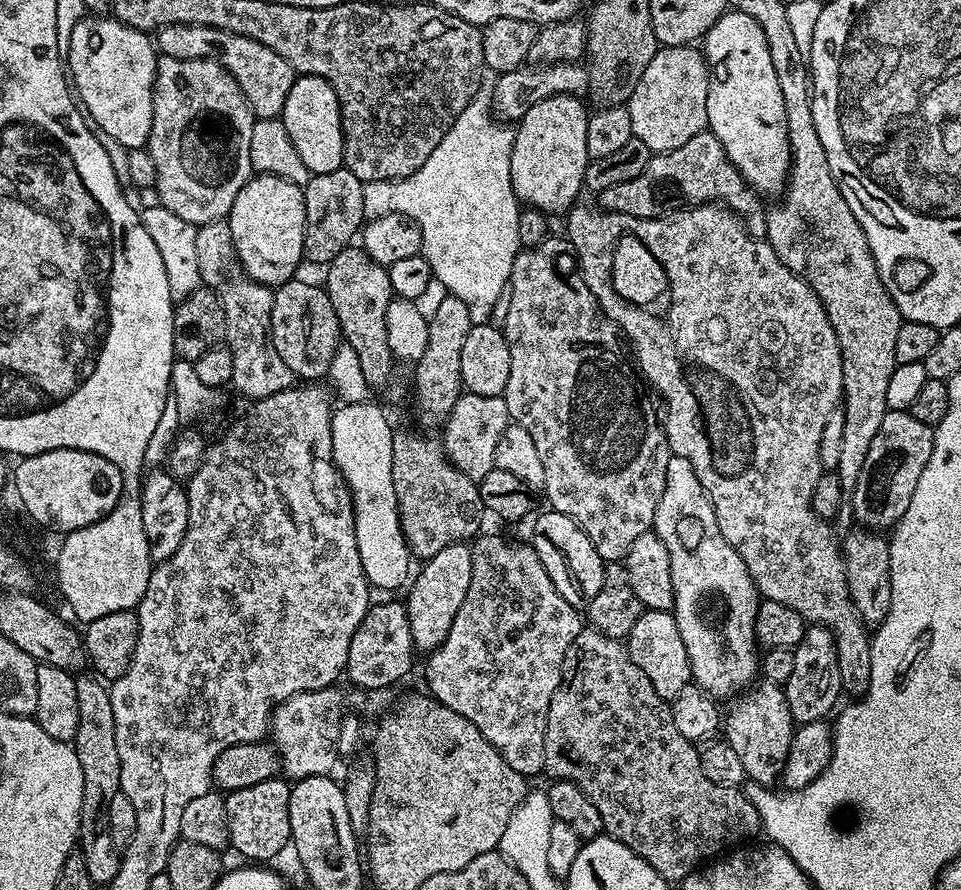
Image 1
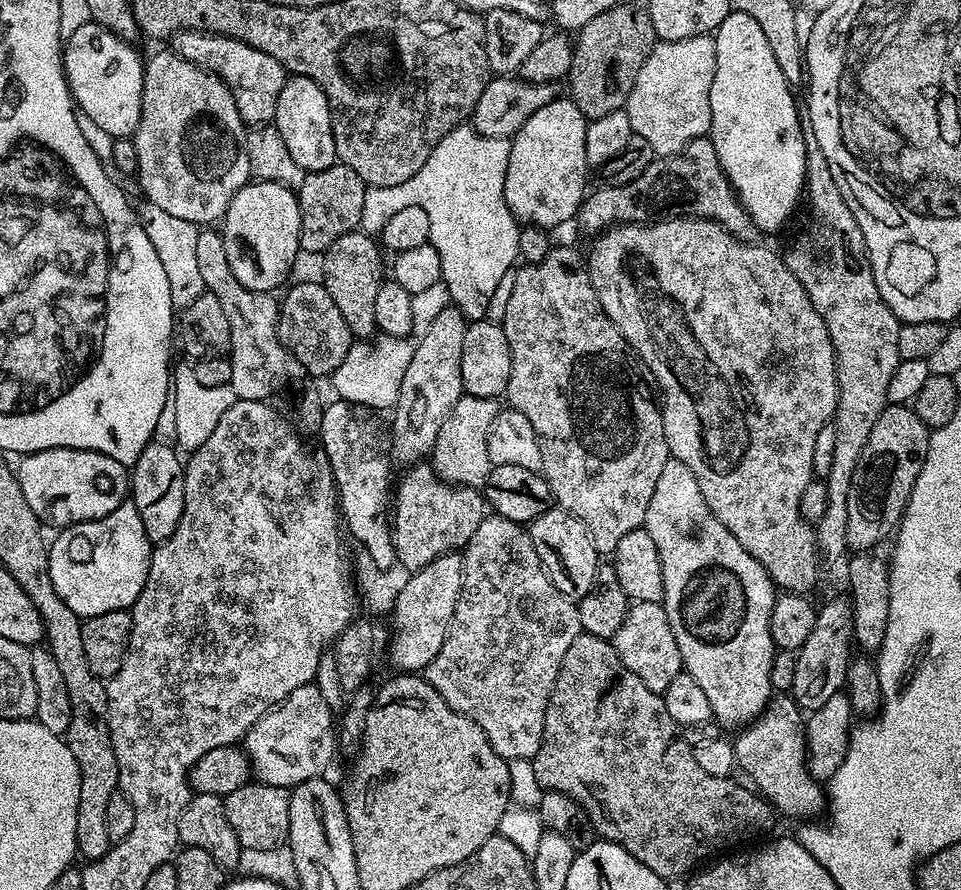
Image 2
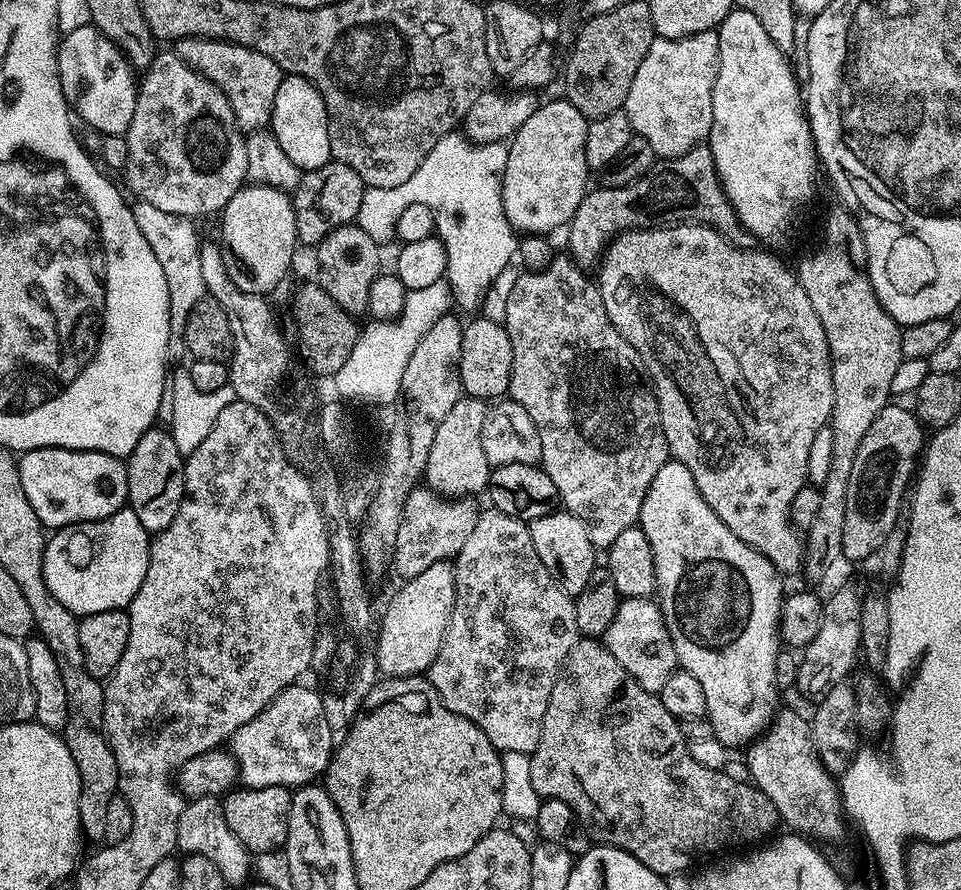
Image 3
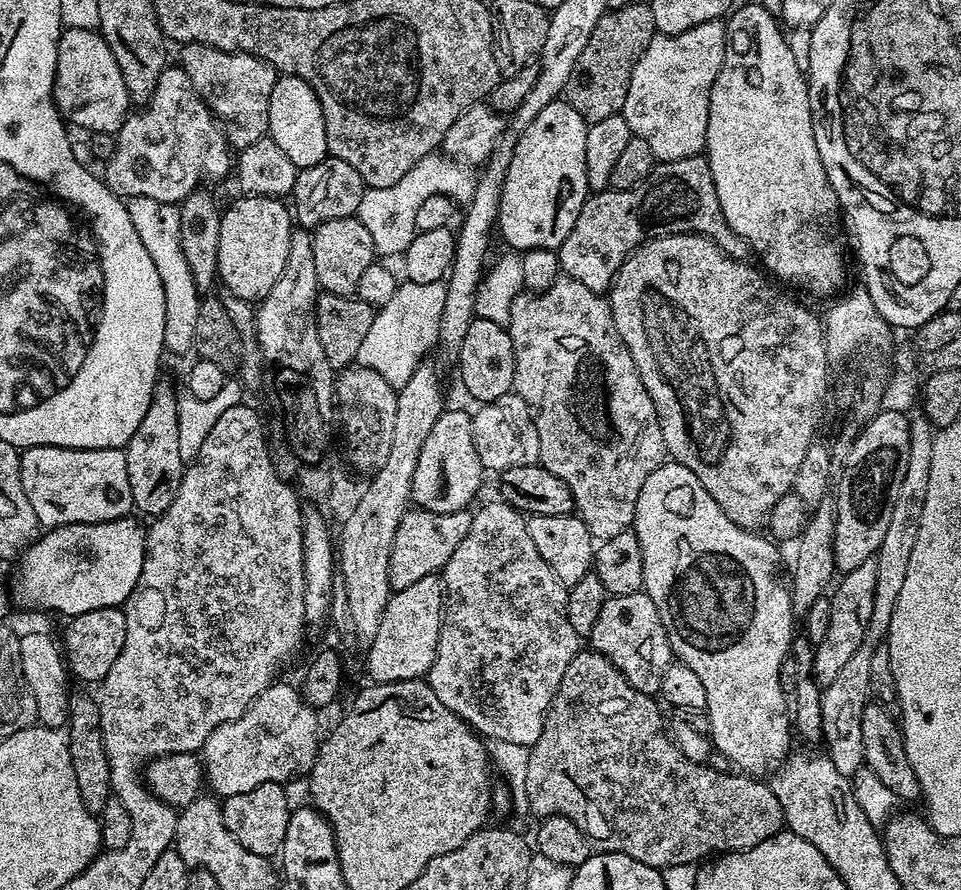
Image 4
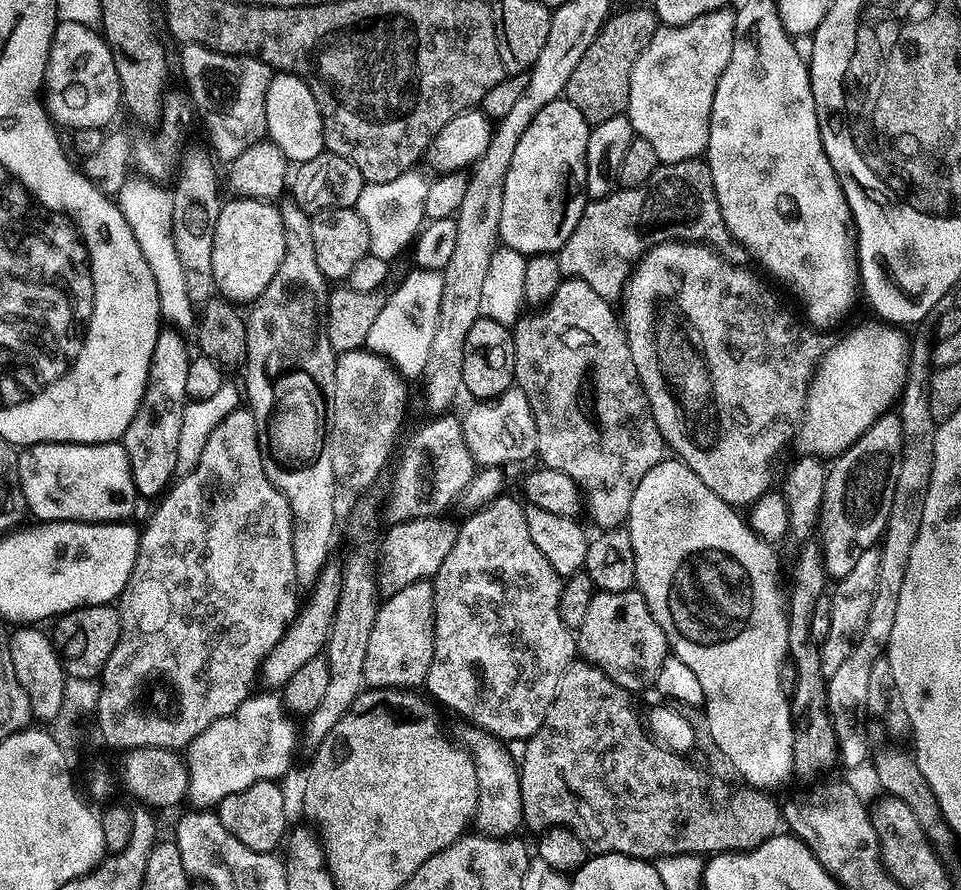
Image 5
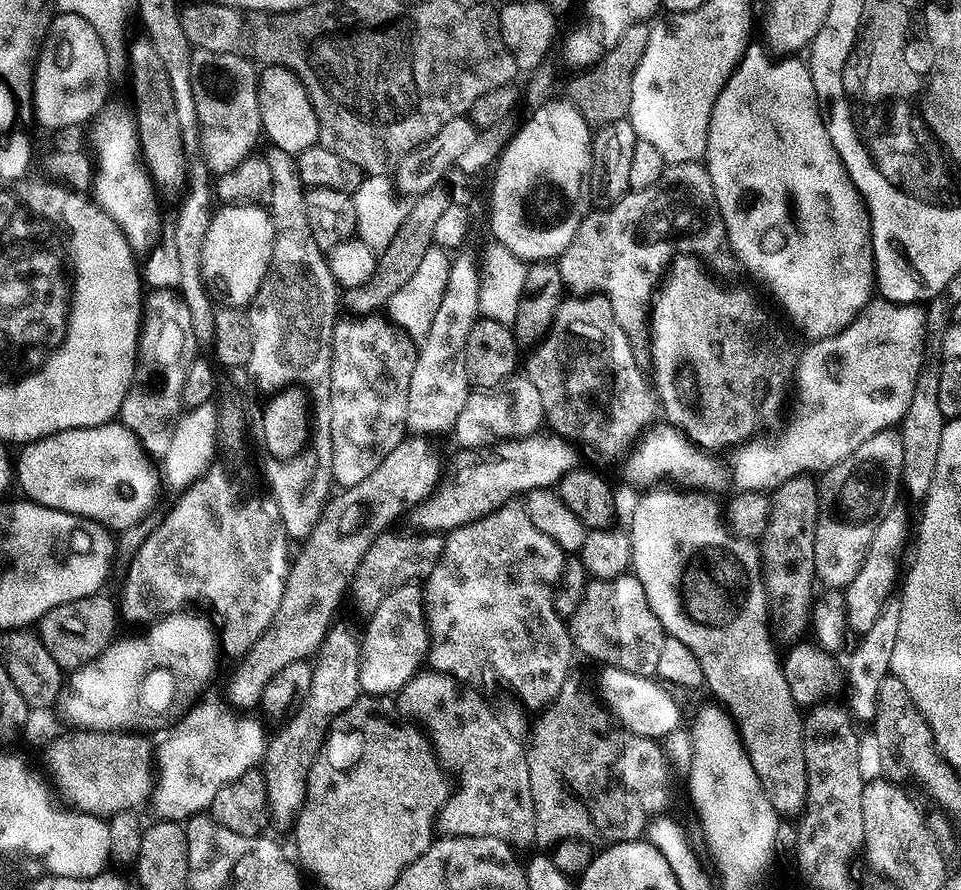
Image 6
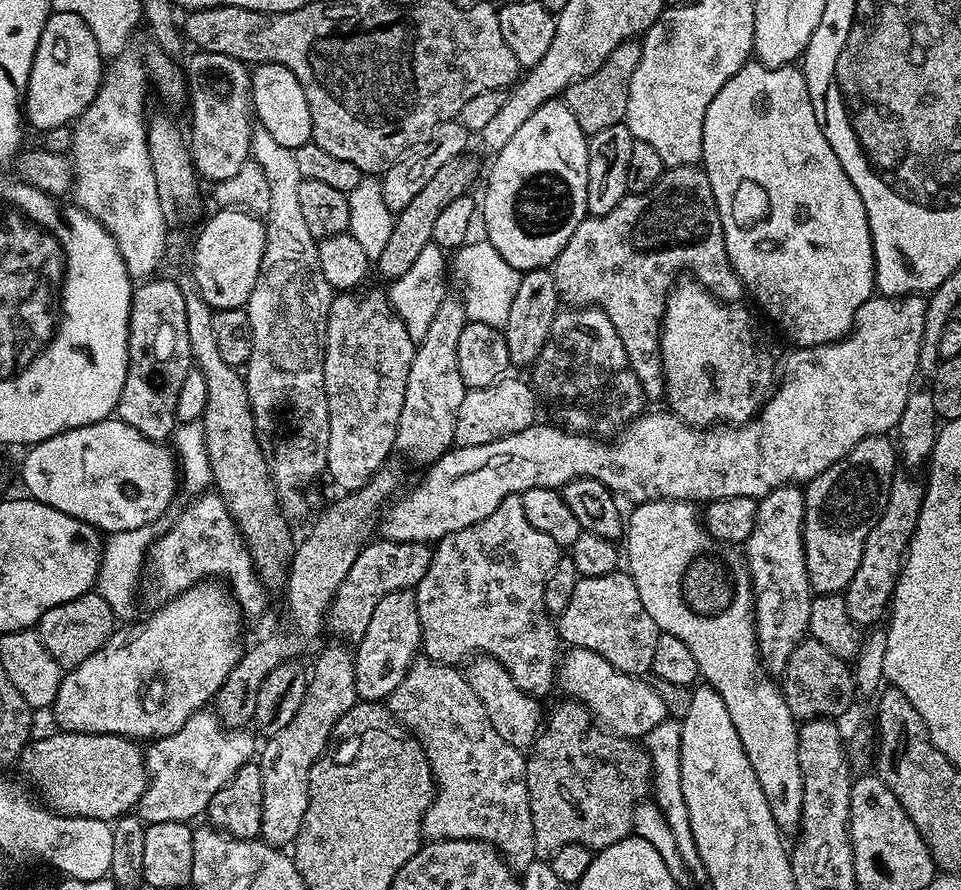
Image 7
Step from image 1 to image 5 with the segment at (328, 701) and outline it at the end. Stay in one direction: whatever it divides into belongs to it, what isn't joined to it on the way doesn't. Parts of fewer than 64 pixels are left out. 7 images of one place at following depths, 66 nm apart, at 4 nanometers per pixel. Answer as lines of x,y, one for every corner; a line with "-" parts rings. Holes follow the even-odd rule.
257,694
249,695
247,700
241,702
238,710
234,710
226,718
218,718
206,730
202,730
202,734
198,734
198,738
194,738
191,744
186,749
186,765
188,767
188,792
187,799
192,799
191,807
196,810
208,810
213,806
219,805
222,798
226,798
230,794
238,794
238,790
246,790
246,786
253,784
255,780
274,780
279,781
280,776
284,776
288,772
288,766
292,762
292,750
298,744
298,728
291,724
293,721
286,715
286,709
282,703
281,697
276,694
264,694
268,696
256,696

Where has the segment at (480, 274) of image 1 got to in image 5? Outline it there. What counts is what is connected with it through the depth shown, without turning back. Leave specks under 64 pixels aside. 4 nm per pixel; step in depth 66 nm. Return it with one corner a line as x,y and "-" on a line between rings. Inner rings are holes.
419,171
404,172
394,182
365,183
355,209
362,222
366,222
366,234
370,234
369,253
389,262
403,250
404,246
415,241
425,223
424,198
426,184

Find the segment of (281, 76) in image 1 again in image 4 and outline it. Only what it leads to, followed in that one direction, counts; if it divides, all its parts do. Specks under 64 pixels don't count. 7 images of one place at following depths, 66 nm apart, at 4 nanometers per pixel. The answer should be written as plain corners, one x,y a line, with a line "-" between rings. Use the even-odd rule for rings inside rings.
186,44
179,51
179,67
190,78
192,89
220,121
224,136
233,149
245,148
250,142
258,142
268,135
270,94
274,94
278,79
276,69
250,54
223,52
201,44

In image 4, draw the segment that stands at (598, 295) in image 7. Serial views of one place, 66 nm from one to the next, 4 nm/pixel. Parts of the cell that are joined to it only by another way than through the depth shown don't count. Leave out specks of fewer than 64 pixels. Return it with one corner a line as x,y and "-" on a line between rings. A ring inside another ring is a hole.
704,154
657,163
648,177
630,190
592,192
584,201
582,210
578,210
574,230
566,234
566,242
562,242
559,246
560,270
563,275
582,282
582,286
604,294
611,289
612,281
616,279
625,260
637,248
647,244
649,240
687,232
693,232
695,236
704,236
724,255
735,260
747,261
753,255
752,247
746,242
746,238
734,234
734,230
730,230
726,222
726,214
722,214
722,206
718,202
718,190
710,174
707,155

